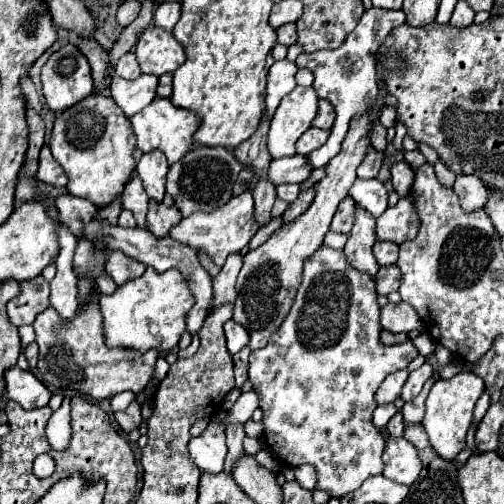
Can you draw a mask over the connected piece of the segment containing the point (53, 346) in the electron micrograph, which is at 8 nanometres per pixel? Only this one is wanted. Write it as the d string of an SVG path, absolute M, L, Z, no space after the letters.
M94 291L90 301L84 303L74 319L64 321L54 307L48 307L42 311L34 325L36 331L36 343L40 347L40 359L38 359L38 371L44 377L44 381L50 387L64 389L64 391L78 391L80 395L102 401L110 399L116 393L122 391L144 391L146 383L152 377L154 363L158 359L158 351L150 349L144 353L138 353L134 349L110 349L104 345L104 335L100 329L100 311L98 311L98 297L100 293Z

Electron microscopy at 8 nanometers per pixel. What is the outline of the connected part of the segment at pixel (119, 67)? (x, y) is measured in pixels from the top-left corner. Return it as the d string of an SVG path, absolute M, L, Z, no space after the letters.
M128 51L124 57L120 57L120 61L116 63L114 75L124 77L124 79L136 79L140 75L140 65L138 65L136 55L132 51Z

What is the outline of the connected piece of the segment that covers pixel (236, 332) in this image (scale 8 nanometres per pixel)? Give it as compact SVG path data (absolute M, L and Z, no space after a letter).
M226 321L224 323L224 333L226 333L226 343L228 343L228 351L234 355L234 353L238 353L242 347L246 347L248 345L248 333L246 333L246 329L240 325L240 323L236 323L236 321Z

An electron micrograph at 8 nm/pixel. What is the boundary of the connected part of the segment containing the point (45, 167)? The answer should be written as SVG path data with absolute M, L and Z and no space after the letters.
M44 145L42 151L40 151L40 167L38 167L36 177L38 177L42 183L54 185L54 187L64 187L66 181L68 181L66 175L64 175L64 171L60 169L60 165L54 161L54 157L52 157L48 145Z

